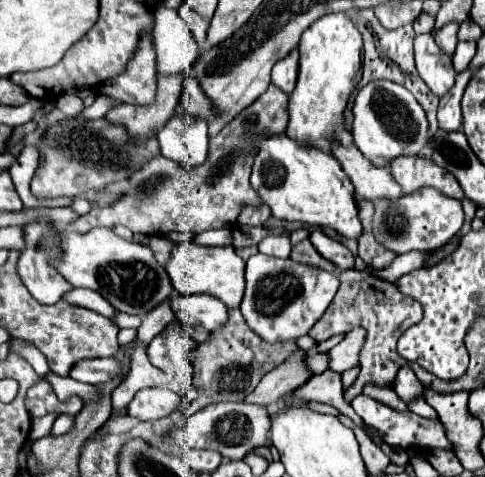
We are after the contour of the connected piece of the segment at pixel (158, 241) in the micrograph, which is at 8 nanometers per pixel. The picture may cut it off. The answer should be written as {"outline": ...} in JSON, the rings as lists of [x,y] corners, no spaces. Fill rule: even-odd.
{"outline":[[[152,236],[148,246],[150,246],[150,248],[152,248],[152,252],[156,254],[156,260],[164,266],[164,264],[168,262],[168,258],[170,258],[170,254],[172,254],[172,250],[174,250],[176,242],[172,242],[172,240],[170,240],[170,238],[166,238],[166,236]]]}

